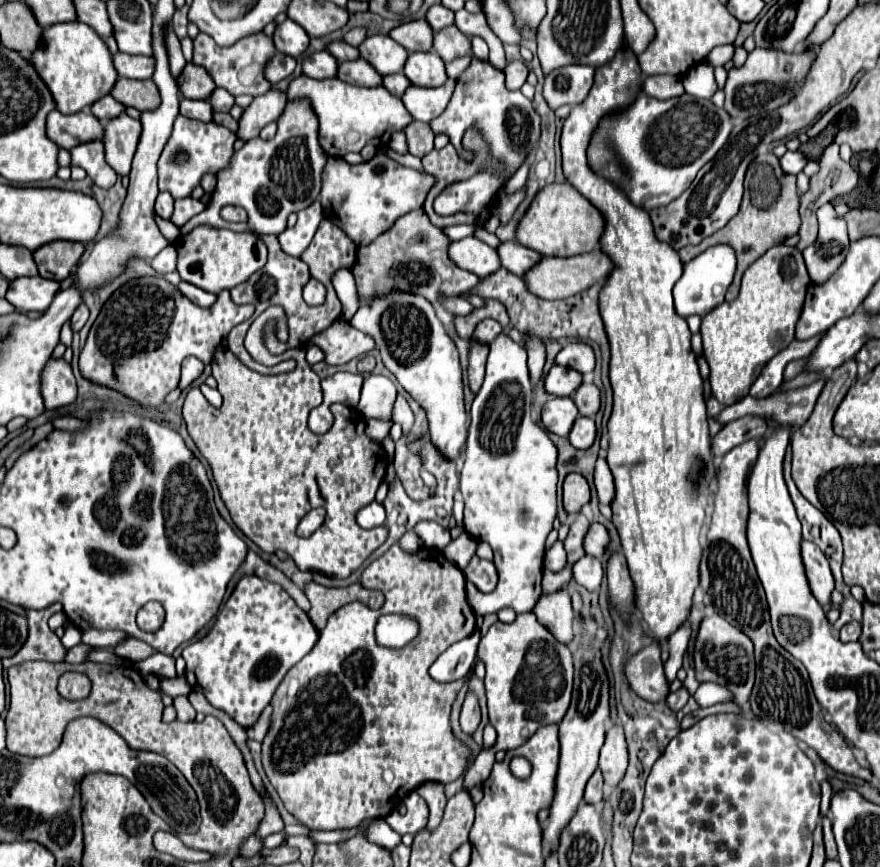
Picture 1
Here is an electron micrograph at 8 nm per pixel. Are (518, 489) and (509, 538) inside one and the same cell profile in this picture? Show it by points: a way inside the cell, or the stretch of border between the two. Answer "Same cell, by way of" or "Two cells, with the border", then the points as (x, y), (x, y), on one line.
Same cell, by way of (513, 513)

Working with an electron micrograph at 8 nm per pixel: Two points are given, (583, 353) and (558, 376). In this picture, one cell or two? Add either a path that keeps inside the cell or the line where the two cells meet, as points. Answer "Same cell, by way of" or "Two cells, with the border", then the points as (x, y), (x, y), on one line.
Two cells, with the border (556, 363), (558, 365), (567, 368), (572, 368), (573, 370), (577, 370), (577, 372), (580, 372), (583, 375)

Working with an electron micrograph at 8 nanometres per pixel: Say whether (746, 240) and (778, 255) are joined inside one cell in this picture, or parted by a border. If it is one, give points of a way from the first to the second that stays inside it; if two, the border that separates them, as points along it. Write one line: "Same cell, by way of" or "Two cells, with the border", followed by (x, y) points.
Two cells, with the border (726, 301), (732, 302), (739, 295), (745, 270), (753, 262), (762, 258), (763, 254), (767, 253), (767, 250), (783, 243)

